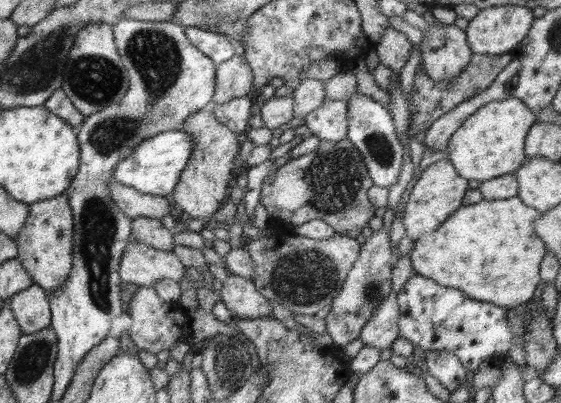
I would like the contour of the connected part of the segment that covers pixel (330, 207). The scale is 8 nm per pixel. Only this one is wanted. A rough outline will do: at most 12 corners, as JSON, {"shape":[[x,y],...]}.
{"shape":[[345,137],[269,174],[269,218],[356,239],[376,208]]}

